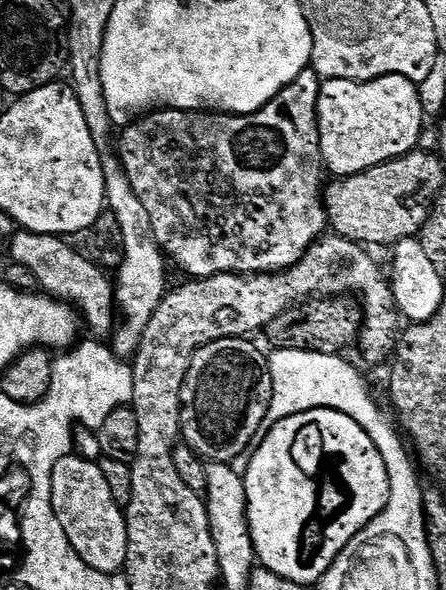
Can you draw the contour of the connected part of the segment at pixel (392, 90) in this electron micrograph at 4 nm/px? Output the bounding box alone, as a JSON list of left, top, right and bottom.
[317,76,427,177]

